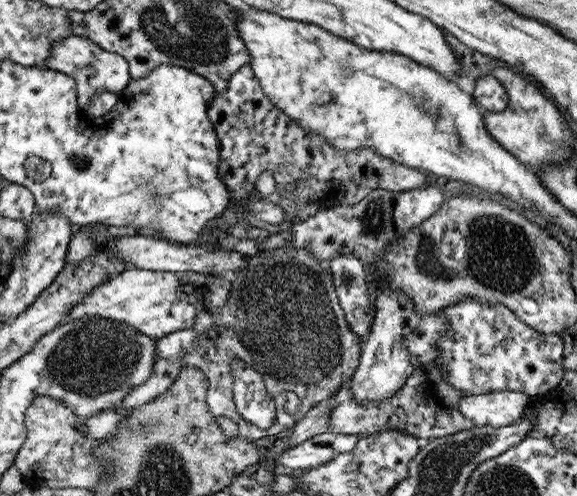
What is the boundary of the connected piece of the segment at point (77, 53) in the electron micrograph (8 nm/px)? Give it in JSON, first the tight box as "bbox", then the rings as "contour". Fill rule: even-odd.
{"bbox":[43,35,131,113],"contour":[[[71,35],[69,38],[63,38],[61,42],[57,42],[51,53],[51,58],[45,62],[43,68],[58,70],[67,74],[67,76],[71,76],[71,78],[75,78],[75,82],[77,82],[75,101],[85,113],[88,113],[87,107],[95,93],[109,91],[123,94],[131,80],[129,63],[121,55],[103,50],[95,42],[77,35]]]}

